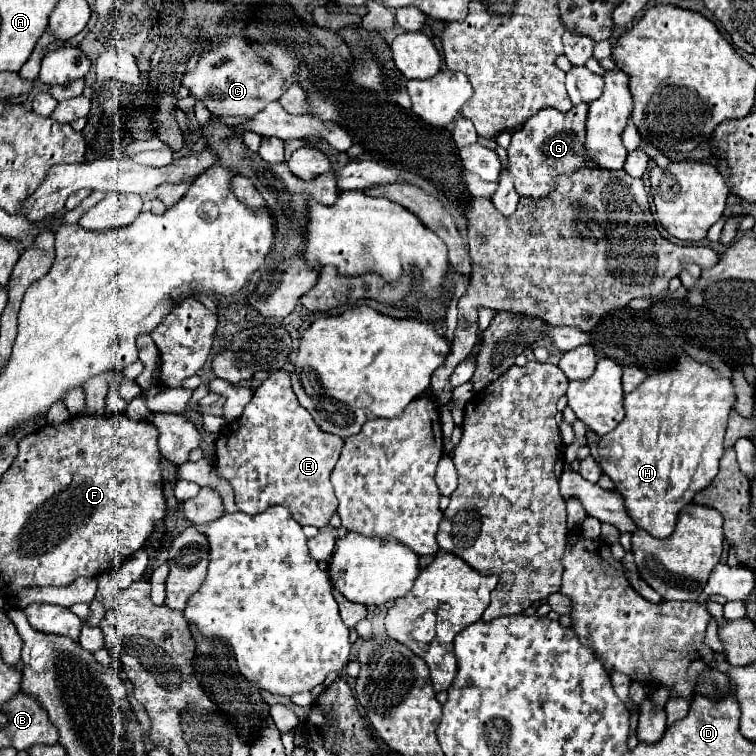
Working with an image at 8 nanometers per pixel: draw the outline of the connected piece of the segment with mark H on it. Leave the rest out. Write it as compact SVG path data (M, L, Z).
M691 356L679 358L673 370L653 374L637 390L625 394L625 418L615 430L601 436L599 464L603 472L615 482L615 490L623 496L625 508L639 528L647 530L655 538L667 538L675 528L679 510L693 500L695 492L703 490L713 480L713 476L717 476L719 460L723 456L727 416L733 404L733 384L719 376L711 366L701 364Z

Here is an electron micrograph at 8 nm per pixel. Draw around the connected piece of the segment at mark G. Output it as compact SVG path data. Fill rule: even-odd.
M577 104L569 112L559 112L555 108L539 110L537 116L513 132L513 140L507 148L509 154L509 174L515 182L515 190L525 198L547 198L557 186L557 180L571 176L581 168L595 168L595 162L585 150L585 122L589 104Z

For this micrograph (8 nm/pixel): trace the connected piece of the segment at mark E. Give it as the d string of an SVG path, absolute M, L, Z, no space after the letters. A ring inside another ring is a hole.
M285 370L271 372L269 378L255 390L251 402L245 406L245 412L225 424L215 442L215 464L219 466L219 474L225 476L235 490L235 504L245 514L257 514L273 504L285 506L291 516L301 524L311 526L327 526L331 514L337 510L337 498L333 486L329 482L329 474L341 454L343 438L337 434L323 432L313 416L299 404L297 396L291 388L291 376Z

